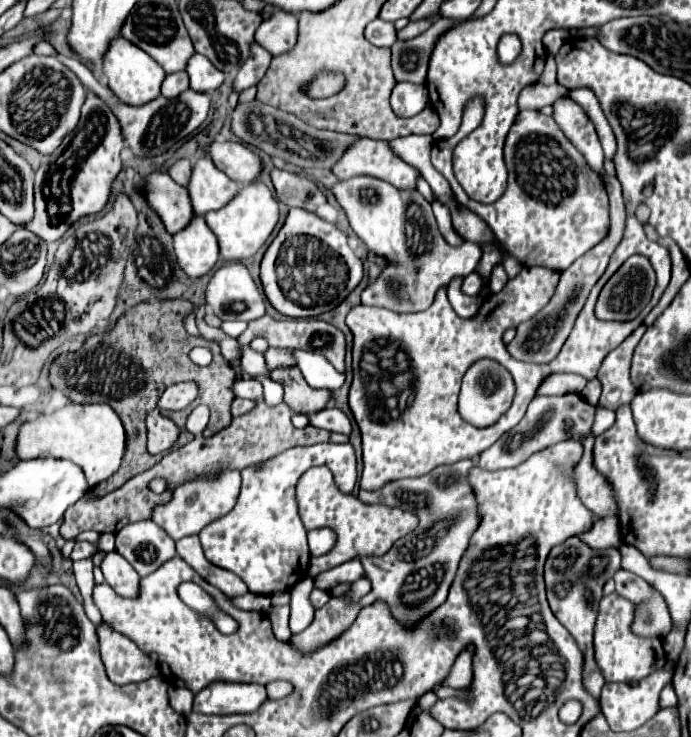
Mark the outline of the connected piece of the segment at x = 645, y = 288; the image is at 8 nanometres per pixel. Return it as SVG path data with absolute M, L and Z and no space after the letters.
M634 255L604 285L596 303L596 317L602 321L618 321L620 317L636 317L646 307L646 301L650 301L654 283L656 283L656 275L652 265L642 255Z

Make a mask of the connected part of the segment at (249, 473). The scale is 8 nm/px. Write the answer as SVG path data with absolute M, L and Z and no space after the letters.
M350 443L294 447L272 457L260 469L244 469L242 491L236 507L222 519L204 527L198 535L206 559L216 567L236 573L248 585L250 593L270 595L280 587L294 587L306 575L310 563L306 527L298 515L294 487L306 469L318 465L326 465L332 471L336 486L342 493L352 493L358 473L355 450Z

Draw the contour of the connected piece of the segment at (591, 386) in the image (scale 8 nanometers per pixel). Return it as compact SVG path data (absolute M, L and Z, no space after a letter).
M592 379L592 381L588 381L582 397L584 397L590 405L596 405L596 403L598 403L598 397L600 397L600 391L602 391L600 381L598 381L598 379Z

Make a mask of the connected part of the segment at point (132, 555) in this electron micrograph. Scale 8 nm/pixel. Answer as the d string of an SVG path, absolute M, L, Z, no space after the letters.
M154 521L128 523L116 533L116 551L146 577L176 555L174 539Z

